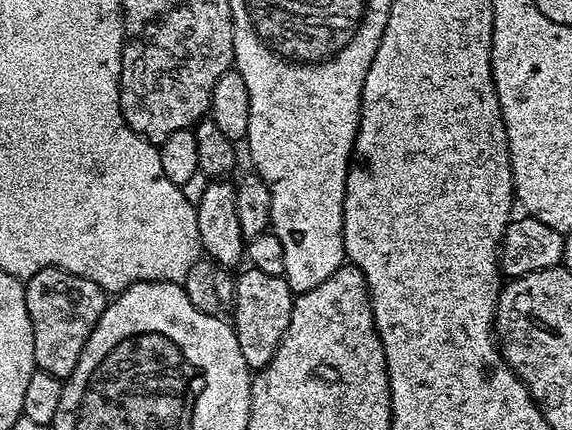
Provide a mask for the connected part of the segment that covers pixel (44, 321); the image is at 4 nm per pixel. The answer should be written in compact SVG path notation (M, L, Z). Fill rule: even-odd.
M45 268L30 277L24 284L26 290L26 305L28 318L32 322L32 338L34 339L34 362L41 371L59 378L65 378L76 370L76 362L80 362L80 354L100 318L104 314L108 303L107 293L103 292L96 282L71 272L64 272L61 268Z

